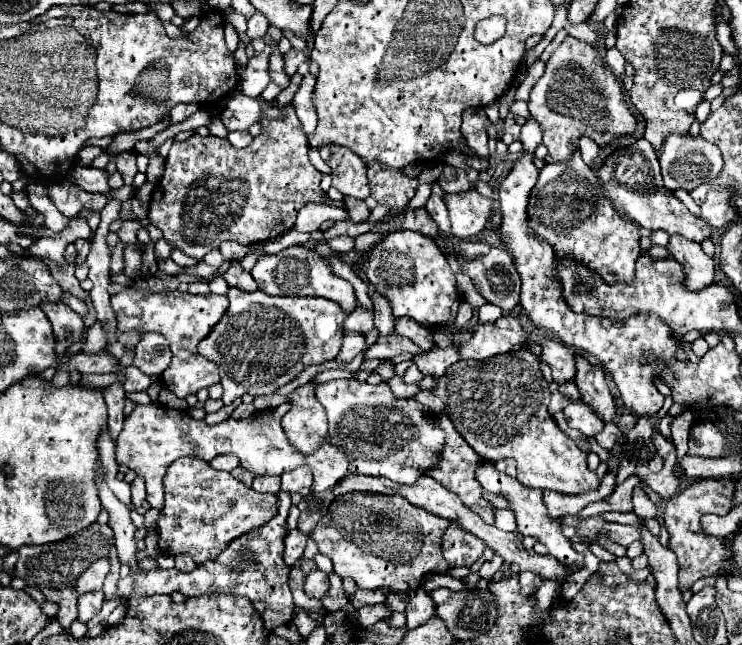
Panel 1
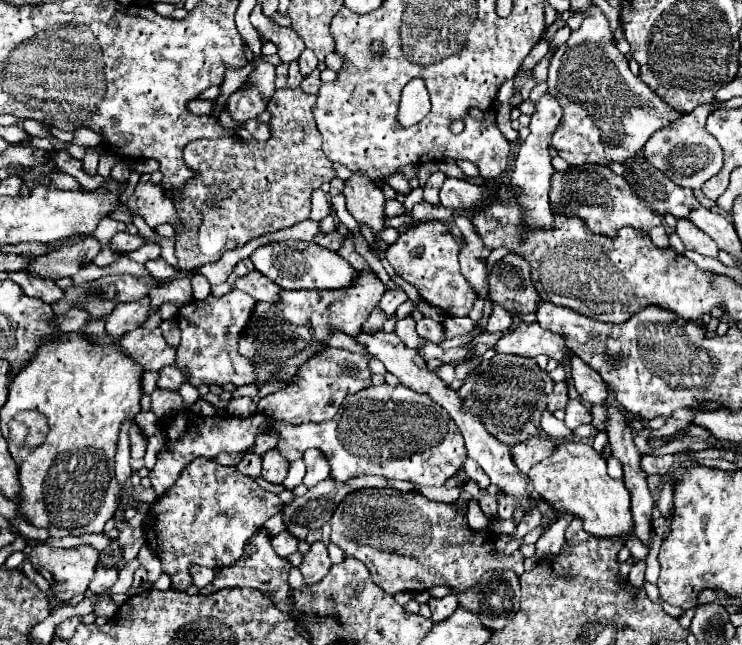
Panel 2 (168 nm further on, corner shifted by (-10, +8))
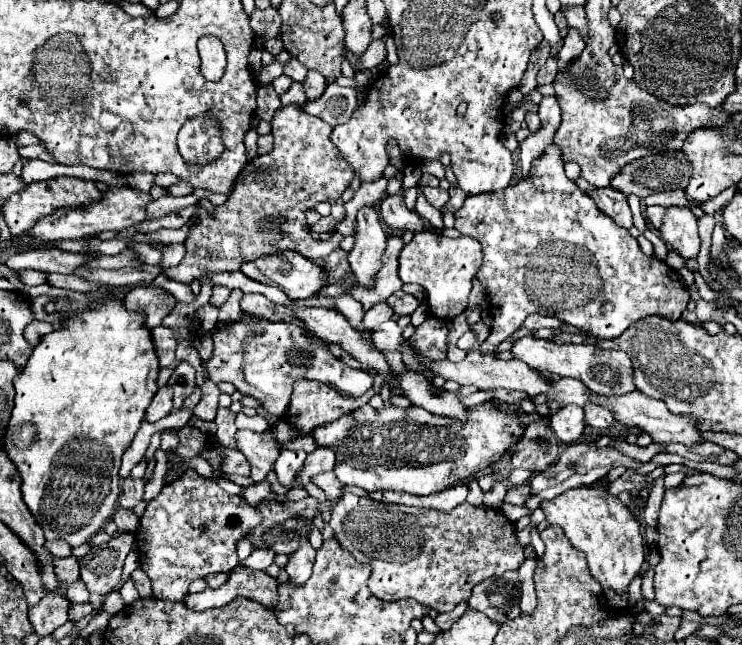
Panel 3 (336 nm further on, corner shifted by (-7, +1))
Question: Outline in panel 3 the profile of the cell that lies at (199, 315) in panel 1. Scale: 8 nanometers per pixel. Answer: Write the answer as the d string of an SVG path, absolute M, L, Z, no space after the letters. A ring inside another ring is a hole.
M241 315L233 327L225 331L213 331L213 357L207 361L209 379L213 383L229 381L239 393L251 395L263 403L263 407L277 417L287 413L293 383L297 379L327 381L333 389L343 389L347 397L361 397L373 387L373 377L365 369L353 369L335 357L319 337L307 337L305 331L295 323L269 323L259 319L249 319Z

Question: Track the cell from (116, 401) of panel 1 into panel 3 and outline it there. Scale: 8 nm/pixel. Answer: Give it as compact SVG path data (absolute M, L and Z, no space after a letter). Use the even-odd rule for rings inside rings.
M129 577L128 581L120 589L119 593L121 594L126 605L132 605L136 600L140 598L138 591L135 588L134 581Z

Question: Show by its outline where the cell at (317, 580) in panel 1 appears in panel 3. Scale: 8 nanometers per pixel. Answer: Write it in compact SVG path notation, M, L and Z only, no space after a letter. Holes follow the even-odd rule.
M309 541L301 543L297 551L293 551L289 555L289 561L285 565L285 571L289 573L289 579L297 585L305 583L311 575L311 569L313 569L313 559L315 559L315 549L311 547Z

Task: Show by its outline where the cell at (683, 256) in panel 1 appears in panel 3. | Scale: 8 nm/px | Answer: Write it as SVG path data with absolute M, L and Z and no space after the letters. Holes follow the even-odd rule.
M667 207L659 227L663 241L683 259L695 259L699 253L697 217L687 207Z

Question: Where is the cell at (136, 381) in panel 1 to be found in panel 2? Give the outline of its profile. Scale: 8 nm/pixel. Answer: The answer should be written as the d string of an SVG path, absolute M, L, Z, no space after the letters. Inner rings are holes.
M168 366L168 368L158 370L158 388L178 390L182 382L184 382L184 374L180 374L176 366Z

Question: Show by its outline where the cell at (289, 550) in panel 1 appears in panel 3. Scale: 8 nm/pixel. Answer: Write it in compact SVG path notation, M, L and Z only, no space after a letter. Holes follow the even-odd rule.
M253 551L245 561L241 561L239 565L241 567L247 567L247 569L253 569L253 571L263 571L265 567L269 567L271 563L273 563L273 557L275 557L275 553L273 551Z

